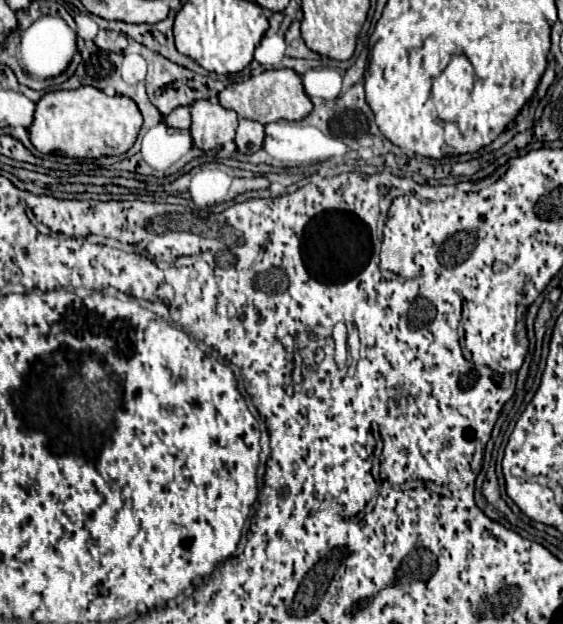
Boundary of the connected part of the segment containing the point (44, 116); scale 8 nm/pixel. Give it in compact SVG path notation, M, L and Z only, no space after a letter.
M80 86L76 90L48 92L40 98L30 126L30 140L42 154L62 154L70 158L120 156L134 146L140 128L142 114L132 98L120 94L110 98L92 86Z

